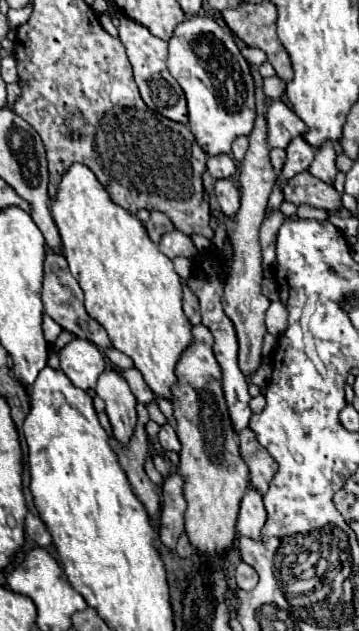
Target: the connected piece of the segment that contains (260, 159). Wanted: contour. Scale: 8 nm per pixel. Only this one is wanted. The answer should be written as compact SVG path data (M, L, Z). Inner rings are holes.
M252 67L252 77L256 81L256 101L258 101L258 119L254 125L254 131L250 133L250 147L240 167L240 195L242 205L234 217L234 229L232 229L232 247L234 247L234 259L232 259L232 271L224 287L224 313L234 323L236 335L238 335L238 359L240 369L246 377L250 377L256 367L260 365L260 353L262 353L262 337L266 335L266 311L270 301L260 293L260 281L262 281L262 255L260 255L260 243L258 243L258 229L266 217L266 203L270 197L270 191L276 181L276 173L270 165L268 157L268 145L266 145L266 119L264 119L264 93L262 93L262 77L258 73L258 67Z

